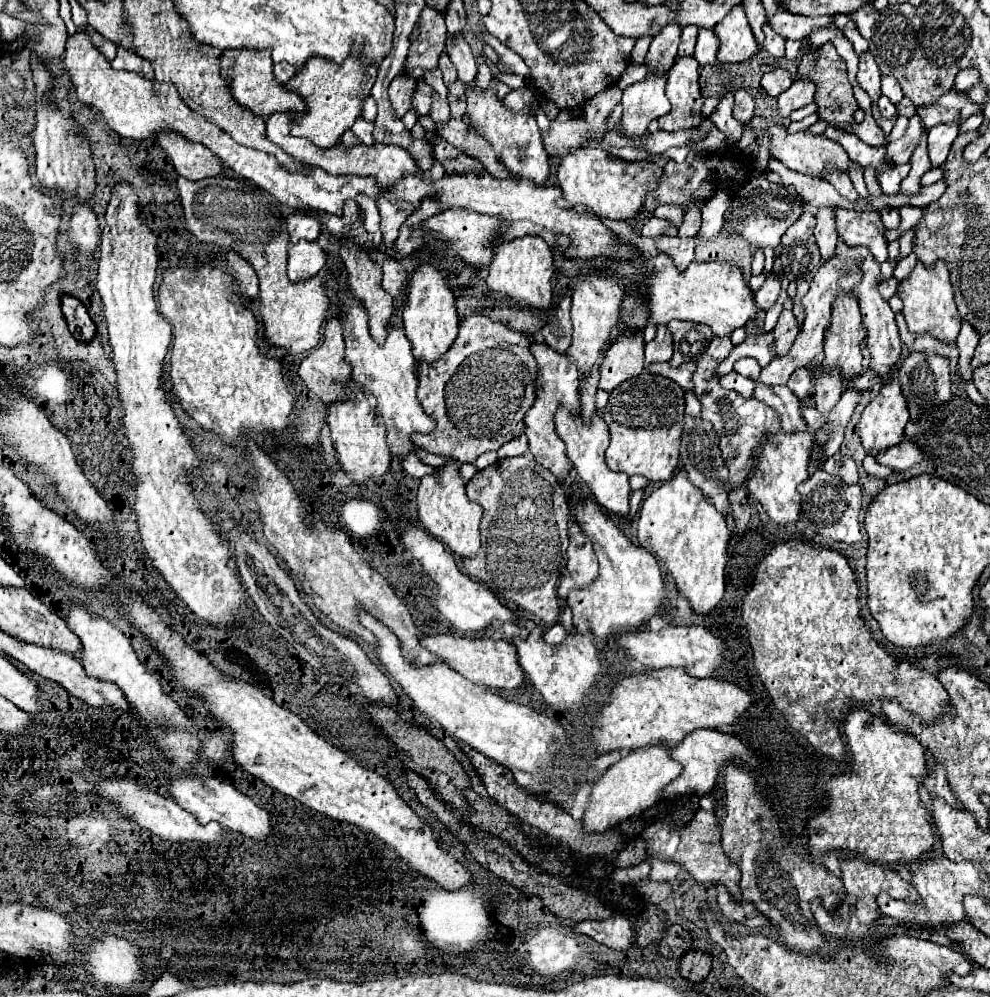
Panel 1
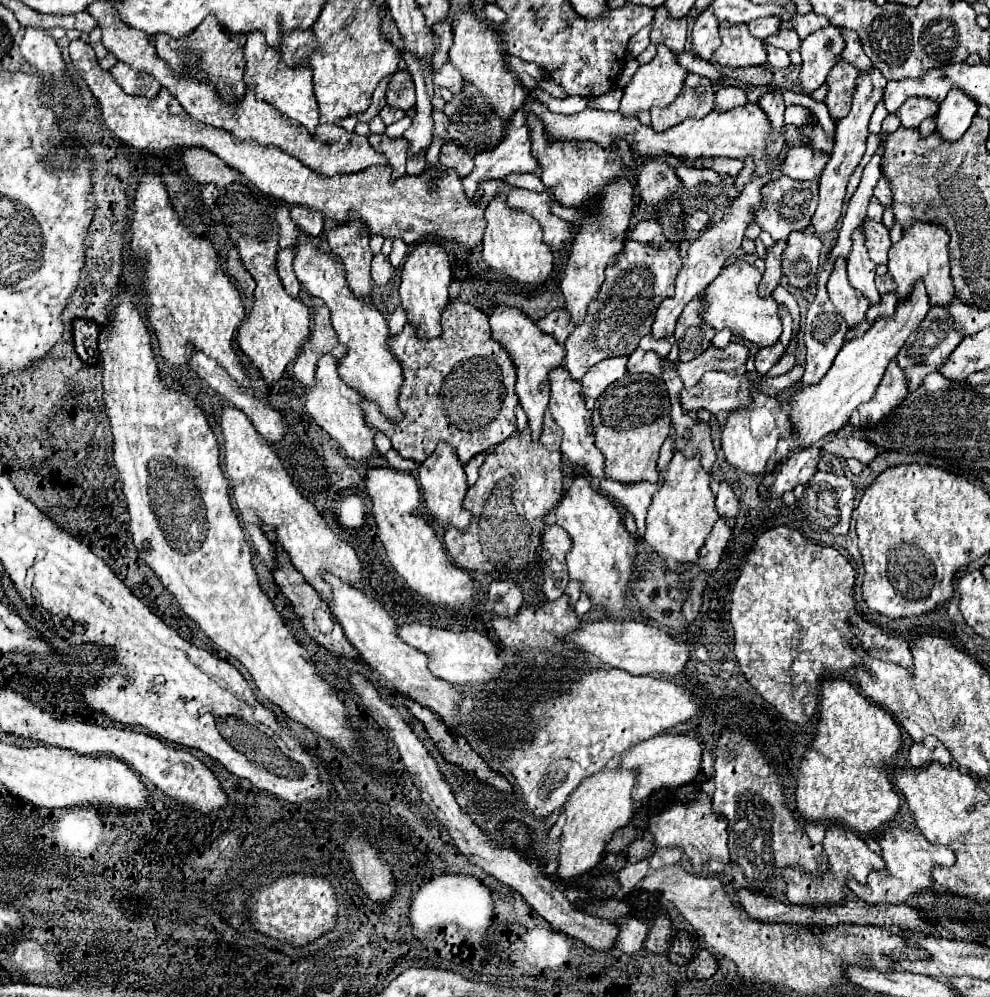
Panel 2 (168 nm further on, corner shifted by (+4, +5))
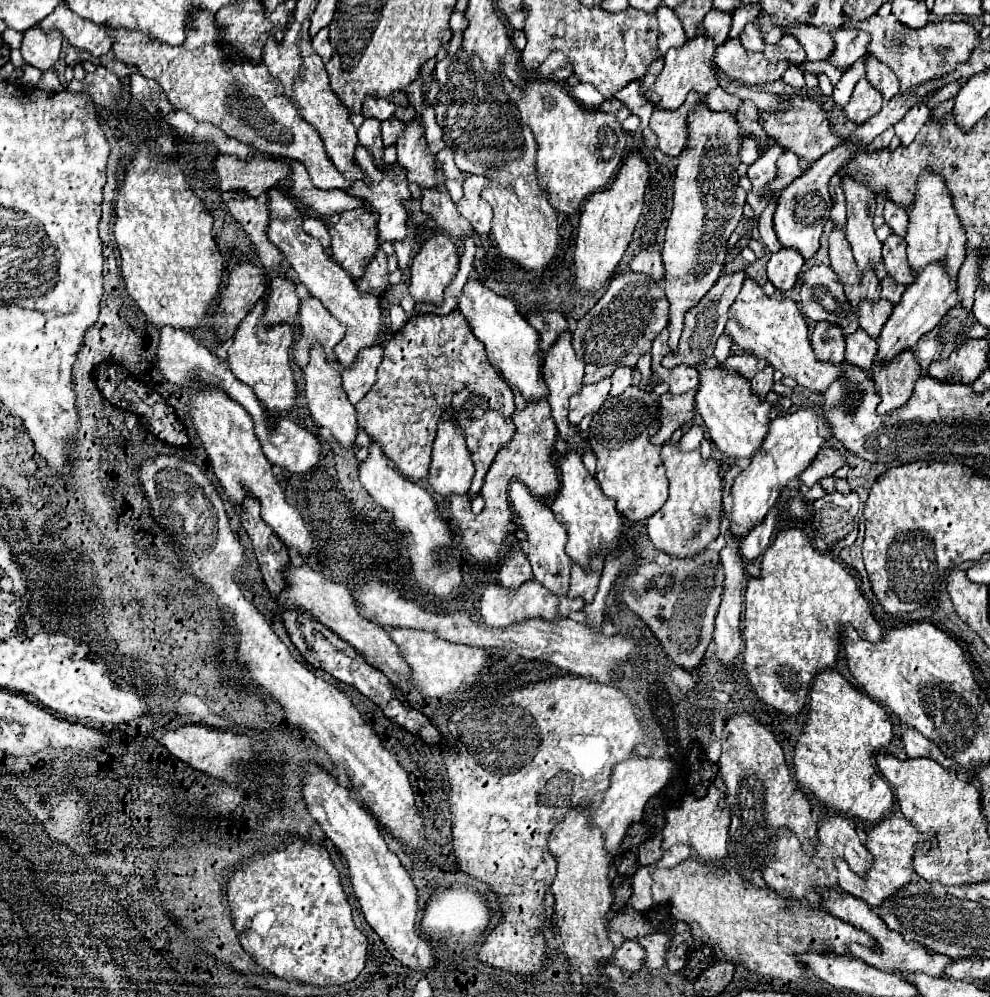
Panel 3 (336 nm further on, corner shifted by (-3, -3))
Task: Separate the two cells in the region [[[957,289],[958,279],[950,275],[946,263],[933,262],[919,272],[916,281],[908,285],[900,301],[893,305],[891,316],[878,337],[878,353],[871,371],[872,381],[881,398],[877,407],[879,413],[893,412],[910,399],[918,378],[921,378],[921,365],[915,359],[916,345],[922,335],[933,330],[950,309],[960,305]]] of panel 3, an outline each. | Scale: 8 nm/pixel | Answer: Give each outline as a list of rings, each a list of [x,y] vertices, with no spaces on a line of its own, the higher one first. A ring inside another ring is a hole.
[[[930,263],[916,281],[909,284],[906,291],[902,293],[900,301],[893,305],[890,318],[884,323],[880,337],[878,337],[877,359],[891,360],[894,356],[901,355],[906,349],[916,350],[916,345],[921,340],[922,335],[933,330],[938,325],[943,316],[960,305],[957,294],[958,279],[948,272],[946,263]]]
[[[906,349],[891,360],[875,358],[871,375],[881,398],[877,411],[886,414],[910,399],[918,378],[921,378],[921,365],[915,359],[915,350]]]

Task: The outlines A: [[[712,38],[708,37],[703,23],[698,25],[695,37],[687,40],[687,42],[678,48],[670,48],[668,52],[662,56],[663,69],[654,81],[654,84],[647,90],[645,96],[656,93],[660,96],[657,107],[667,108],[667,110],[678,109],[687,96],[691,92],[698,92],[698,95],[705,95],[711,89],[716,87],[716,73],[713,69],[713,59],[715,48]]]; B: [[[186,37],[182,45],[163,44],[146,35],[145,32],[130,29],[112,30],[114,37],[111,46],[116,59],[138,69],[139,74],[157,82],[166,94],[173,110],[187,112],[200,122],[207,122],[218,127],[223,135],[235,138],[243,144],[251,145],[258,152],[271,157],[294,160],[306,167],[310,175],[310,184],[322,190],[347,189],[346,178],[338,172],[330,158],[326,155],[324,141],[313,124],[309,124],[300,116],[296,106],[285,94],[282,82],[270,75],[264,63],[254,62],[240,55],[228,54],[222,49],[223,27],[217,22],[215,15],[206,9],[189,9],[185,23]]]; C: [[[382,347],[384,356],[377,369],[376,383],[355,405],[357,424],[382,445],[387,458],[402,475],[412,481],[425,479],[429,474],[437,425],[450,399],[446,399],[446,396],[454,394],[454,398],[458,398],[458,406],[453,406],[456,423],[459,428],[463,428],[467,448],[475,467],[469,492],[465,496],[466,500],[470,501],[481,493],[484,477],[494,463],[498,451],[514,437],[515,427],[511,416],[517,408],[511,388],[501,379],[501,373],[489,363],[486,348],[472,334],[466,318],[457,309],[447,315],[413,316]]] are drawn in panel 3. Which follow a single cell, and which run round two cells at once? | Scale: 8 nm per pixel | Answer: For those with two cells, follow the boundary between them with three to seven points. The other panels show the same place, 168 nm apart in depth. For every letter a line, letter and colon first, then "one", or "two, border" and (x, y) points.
A: one
B: one
C: one

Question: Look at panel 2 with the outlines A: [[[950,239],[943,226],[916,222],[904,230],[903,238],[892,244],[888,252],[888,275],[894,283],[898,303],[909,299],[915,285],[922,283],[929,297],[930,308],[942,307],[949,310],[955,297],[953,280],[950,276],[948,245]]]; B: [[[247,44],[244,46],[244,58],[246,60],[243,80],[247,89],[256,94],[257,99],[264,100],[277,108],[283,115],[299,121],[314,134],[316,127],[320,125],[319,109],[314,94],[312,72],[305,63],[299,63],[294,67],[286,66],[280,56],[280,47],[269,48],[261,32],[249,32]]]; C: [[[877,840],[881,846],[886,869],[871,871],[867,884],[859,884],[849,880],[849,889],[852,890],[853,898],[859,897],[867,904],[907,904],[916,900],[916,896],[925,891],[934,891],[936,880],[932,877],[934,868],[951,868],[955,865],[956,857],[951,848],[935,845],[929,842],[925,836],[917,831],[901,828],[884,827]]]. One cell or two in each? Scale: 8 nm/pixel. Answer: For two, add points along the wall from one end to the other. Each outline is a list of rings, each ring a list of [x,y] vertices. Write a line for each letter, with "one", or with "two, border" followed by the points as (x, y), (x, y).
A: one
B: one
C: one

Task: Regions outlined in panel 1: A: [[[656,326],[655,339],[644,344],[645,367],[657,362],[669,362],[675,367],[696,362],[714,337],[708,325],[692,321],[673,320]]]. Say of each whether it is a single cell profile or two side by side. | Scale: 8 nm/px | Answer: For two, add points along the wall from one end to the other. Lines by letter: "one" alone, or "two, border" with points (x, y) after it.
A: two, border (666, 325), (673, 339), (673, 351), (670, 361)

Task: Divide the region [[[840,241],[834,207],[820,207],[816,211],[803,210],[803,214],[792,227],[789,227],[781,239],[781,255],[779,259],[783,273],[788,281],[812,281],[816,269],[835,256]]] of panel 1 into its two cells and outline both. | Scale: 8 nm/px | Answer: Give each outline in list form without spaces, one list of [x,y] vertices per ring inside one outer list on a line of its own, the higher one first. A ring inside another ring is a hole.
[[[820,207],[813,211],[816,227],[813,230],[815,242],[819,246],[822,262],[828,261],[835,256],[838,241],[840,241],[837,225],[836,211],[834,207]]]
[[[805,209],[797,222],[782,236],[779,259],[789,282],[811,282],[816,269],[821,266],[822,256],[813,233],[815,227],[813,211]]]

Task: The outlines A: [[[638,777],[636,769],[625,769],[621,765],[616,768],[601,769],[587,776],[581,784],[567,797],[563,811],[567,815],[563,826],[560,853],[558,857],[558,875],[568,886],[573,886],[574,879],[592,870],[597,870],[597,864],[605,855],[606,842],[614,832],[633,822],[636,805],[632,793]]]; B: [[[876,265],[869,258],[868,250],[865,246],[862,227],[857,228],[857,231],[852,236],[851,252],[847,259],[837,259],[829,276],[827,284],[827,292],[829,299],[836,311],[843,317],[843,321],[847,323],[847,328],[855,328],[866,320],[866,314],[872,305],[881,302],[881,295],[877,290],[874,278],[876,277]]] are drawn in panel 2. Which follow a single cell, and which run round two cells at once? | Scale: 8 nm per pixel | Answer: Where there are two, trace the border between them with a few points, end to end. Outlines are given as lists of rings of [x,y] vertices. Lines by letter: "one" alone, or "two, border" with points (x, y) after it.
A: one
B: two, border (846, 259), (845, 269), (848, 282), (872, 304)

